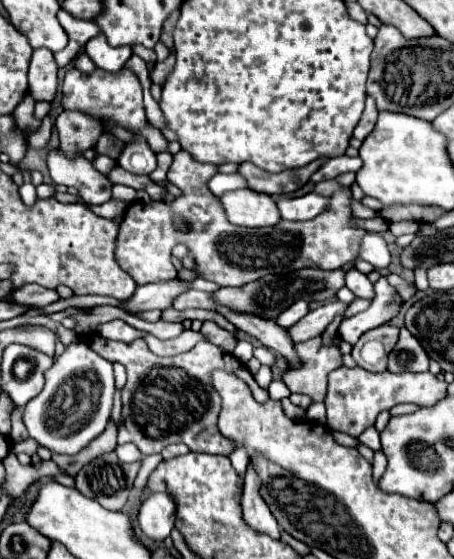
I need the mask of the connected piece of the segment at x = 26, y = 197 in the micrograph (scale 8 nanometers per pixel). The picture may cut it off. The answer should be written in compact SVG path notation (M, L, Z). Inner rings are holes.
M24 172L24 186L20 188L20 198L22 198L22 202L24 202L26 206L32 206L32 204L38 200L38 196L36 196L36 188L32 186L28 174L30 174L30 172Z

